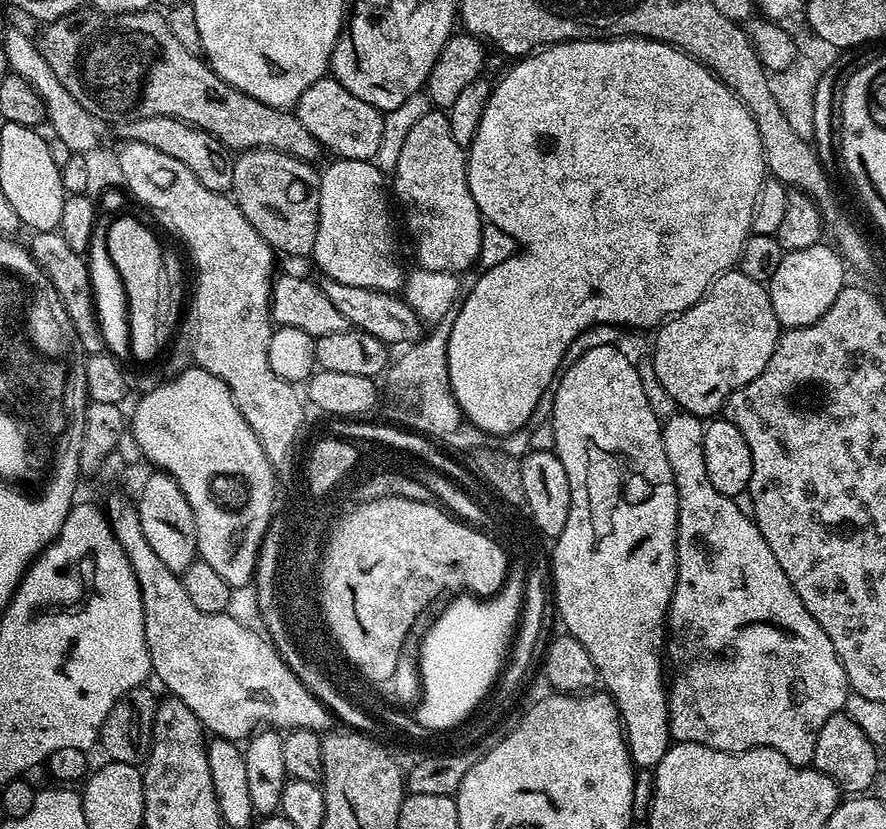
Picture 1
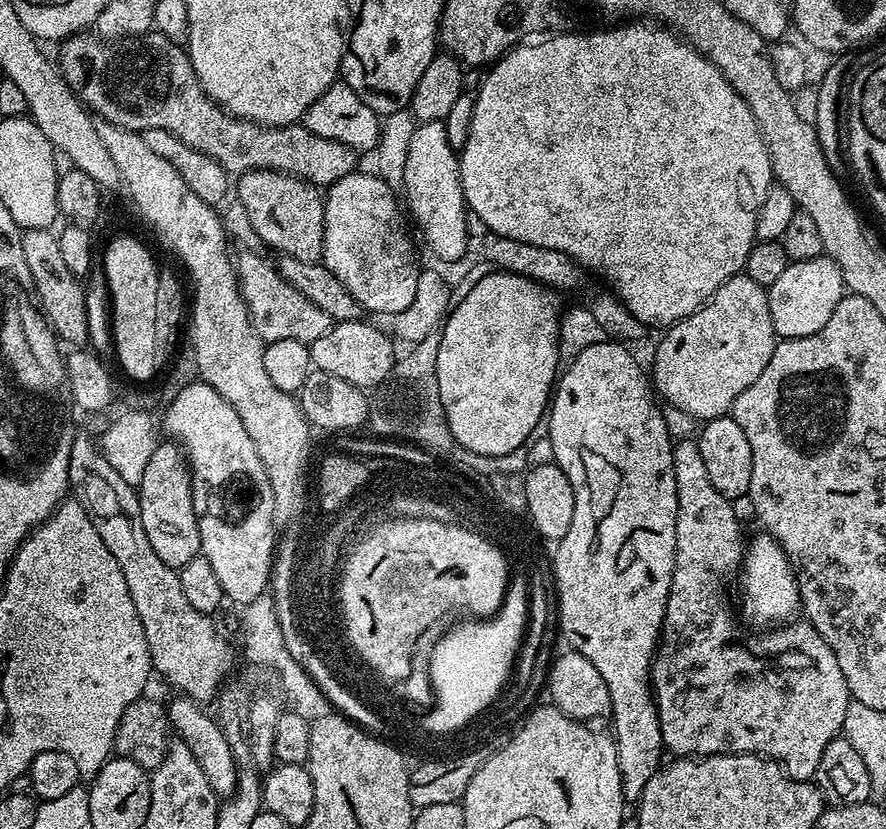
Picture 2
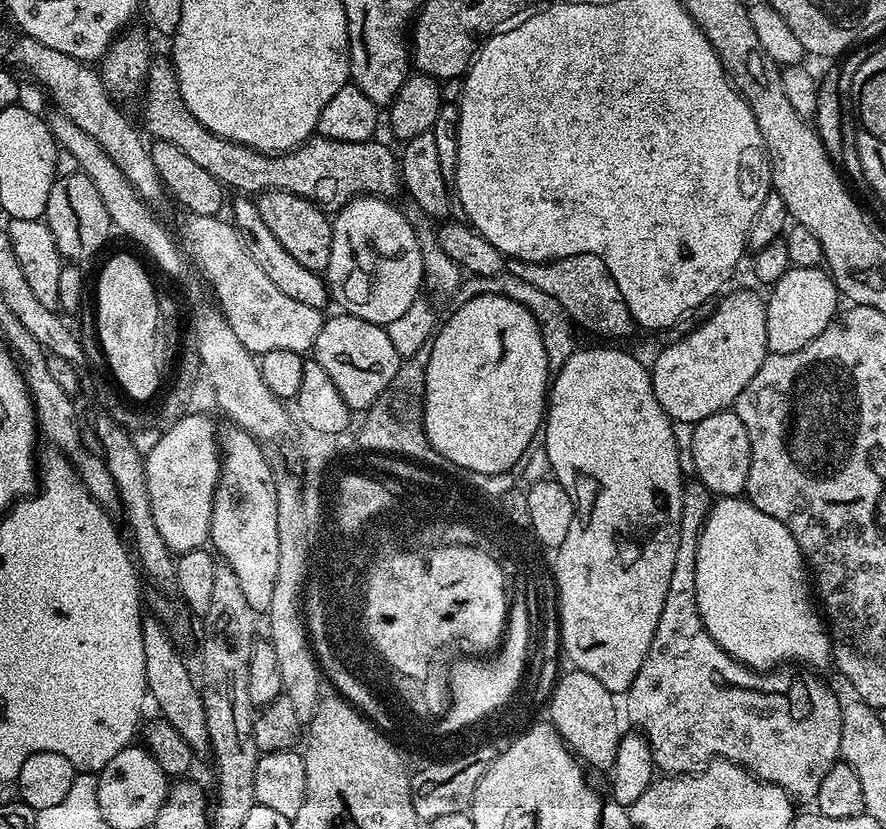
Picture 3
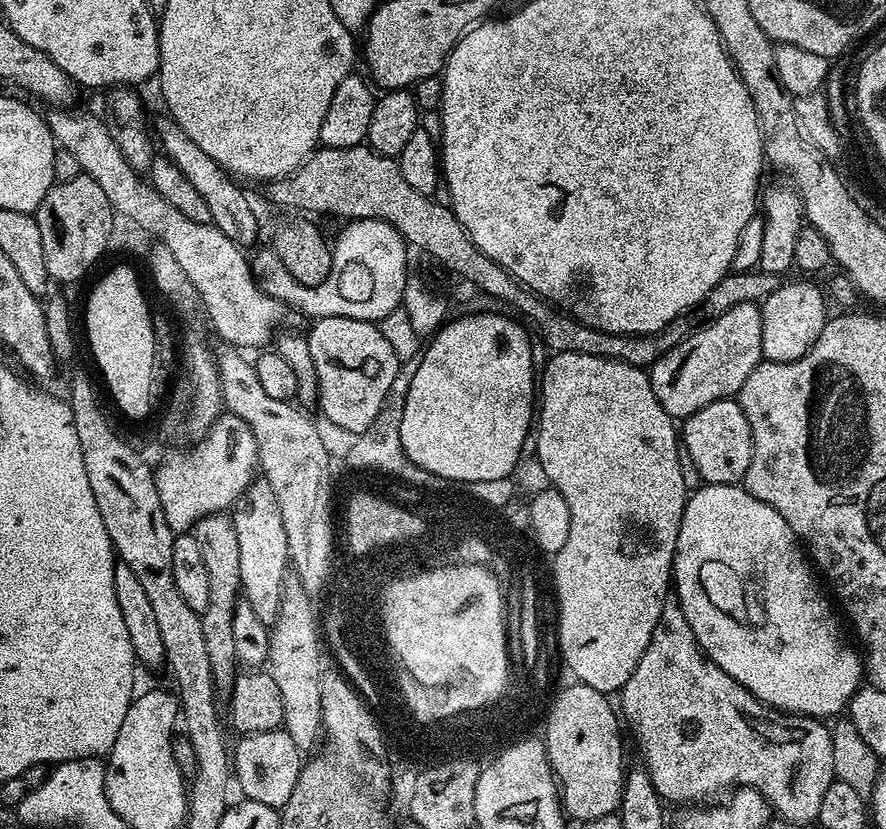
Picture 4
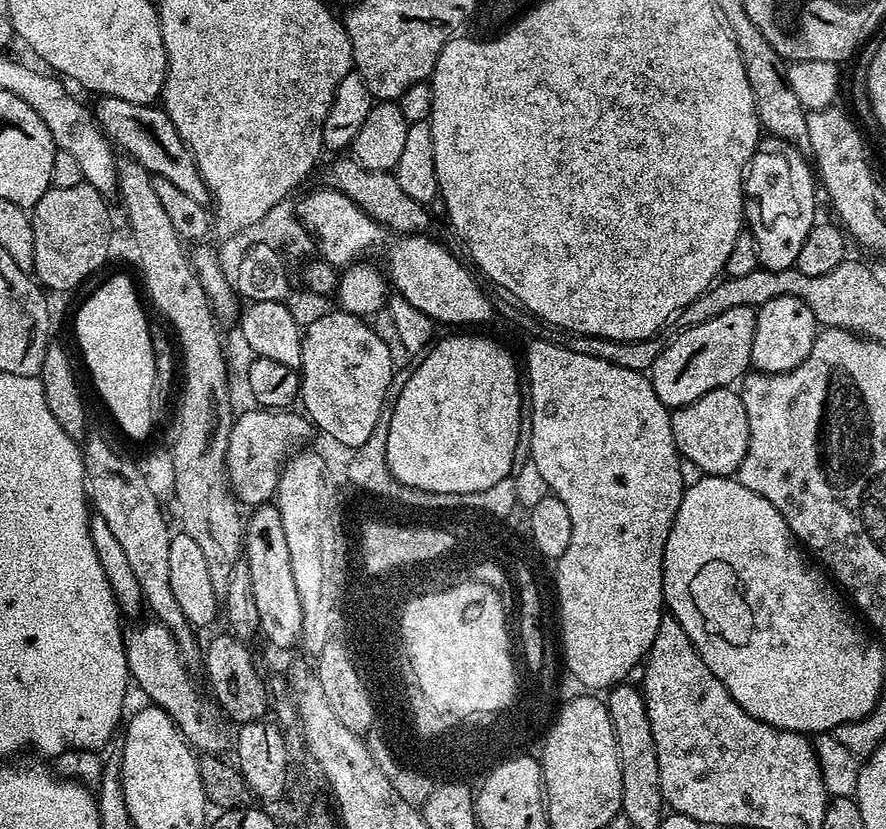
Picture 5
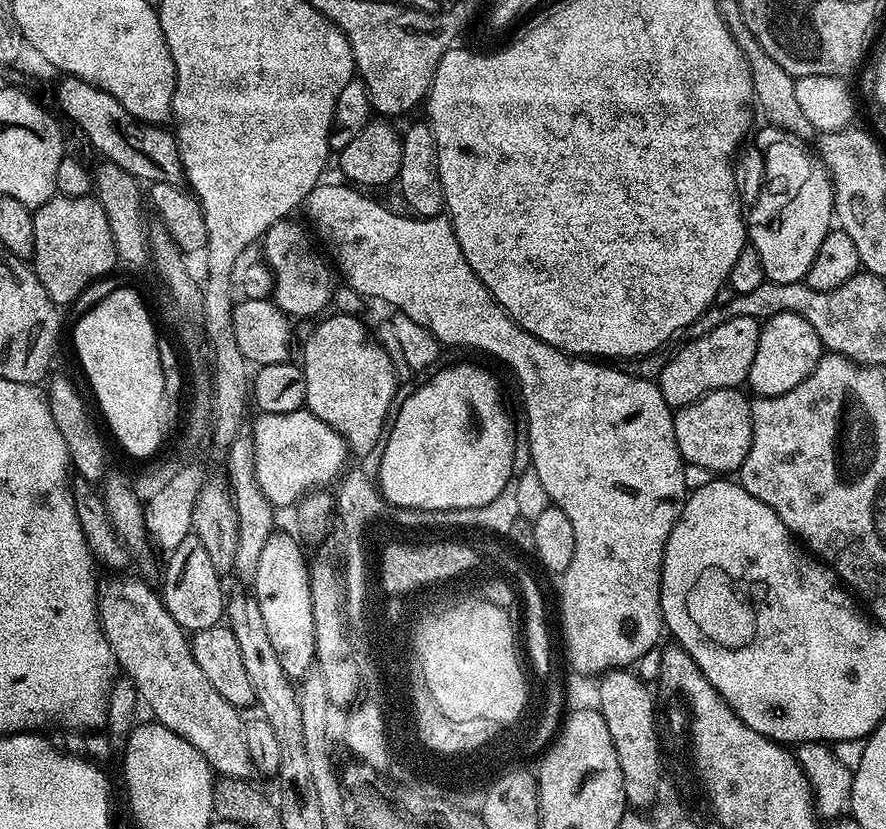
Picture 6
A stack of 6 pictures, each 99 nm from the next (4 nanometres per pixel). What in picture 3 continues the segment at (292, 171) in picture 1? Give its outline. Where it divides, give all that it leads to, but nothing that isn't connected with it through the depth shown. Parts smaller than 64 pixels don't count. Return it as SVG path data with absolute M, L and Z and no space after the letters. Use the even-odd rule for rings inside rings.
M262 192L255 197L256 209L266 222L266 230L286 246L290 253L306 270L323 273L330 262L332 223L329 213L313 200L289 192Z

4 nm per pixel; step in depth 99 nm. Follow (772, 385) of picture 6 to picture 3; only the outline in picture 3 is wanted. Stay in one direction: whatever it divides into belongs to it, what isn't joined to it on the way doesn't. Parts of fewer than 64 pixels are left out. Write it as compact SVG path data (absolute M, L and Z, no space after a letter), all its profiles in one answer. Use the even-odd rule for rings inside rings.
M789 266L786 274L782 274L782 278L778 278L775 284L771 285L769 292L772 292L766 296L766 338L769 353L794 354L794 350L802 350L810 342L814 342L814 338L818 338L818 334L822 334L822 330L826 330L826 326L830 326L830 322L838 315L836 283L823 267Z

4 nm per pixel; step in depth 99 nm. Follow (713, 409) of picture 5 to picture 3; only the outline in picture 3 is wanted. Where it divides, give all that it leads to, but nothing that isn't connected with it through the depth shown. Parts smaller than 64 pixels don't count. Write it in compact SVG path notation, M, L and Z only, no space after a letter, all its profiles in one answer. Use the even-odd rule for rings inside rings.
M735 410L715 412L702 418L694 426L694 458L695 479L708 489L713 497L740 496L747 489L750 474L750 434L746 434L746 426L742 426L742 418L738 418Z

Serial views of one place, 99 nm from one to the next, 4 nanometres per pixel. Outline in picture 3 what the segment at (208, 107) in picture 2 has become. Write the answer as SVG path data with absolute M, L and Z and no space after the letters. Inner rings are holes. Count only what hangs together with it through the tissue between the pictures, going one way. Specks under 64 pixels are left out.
M165 66L161 72L153 71L146 84L146 97L148 101L144 104L144 120L153 133L155 139L174 142L178 150L190 154L193 162L198 162L206 174L220 181L225 189L237 188L240 194L259 194L262 192L289 192L298 194L307 200L313 200L325 210L339 210L344 204L358 196L379 196L385 198L395 197L396 187L402 184L402 177L398 167L397 153L392 153L384 144L379 144L379 139L363 140L362 142L342 142L341 140L327 140L324 136L317 135L293 148L290 152L283 154L269 154L267 152L256 152L245 144L239 144L233 140L227 140L216 136L210 130L199 124L190 114L188 107L182 102L180 91L176 88L176 74L171 67Z

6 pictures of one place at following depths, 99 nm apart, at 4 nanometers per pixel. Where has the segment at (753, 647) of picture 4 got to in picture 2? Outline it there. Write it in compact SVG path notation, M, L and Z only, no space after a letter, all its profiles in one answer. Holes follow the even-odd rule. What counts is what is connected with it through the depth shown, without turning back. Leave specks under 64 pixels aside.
M767 534L759 535L753 540L751 537L744 554L743 565L738 572L740 588L744 591L744 612L752 620L780 620L776 622L784 622L792 618L787 618L787 616L794 615L800 608L800 588L796 585L796 573L786 558L786 554L778 546L778 542Z

